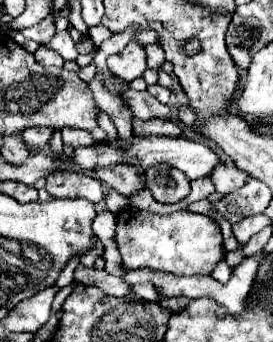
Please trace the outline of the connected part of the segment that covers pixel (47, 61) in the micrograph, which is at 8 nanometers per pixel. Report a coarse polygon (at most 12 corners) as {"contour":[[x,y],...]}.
{"contour":[[38,46],[34,58],[42,66],[60,68],[64,60],[48,46]]}

